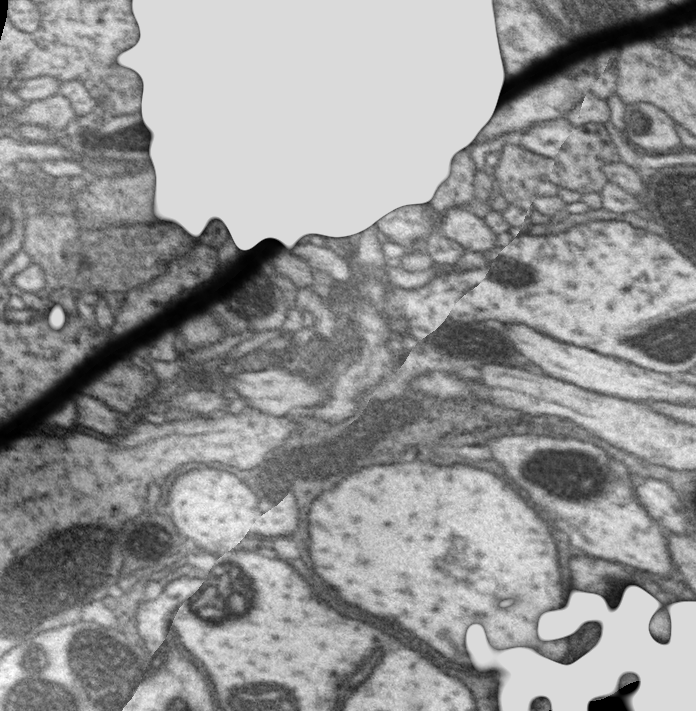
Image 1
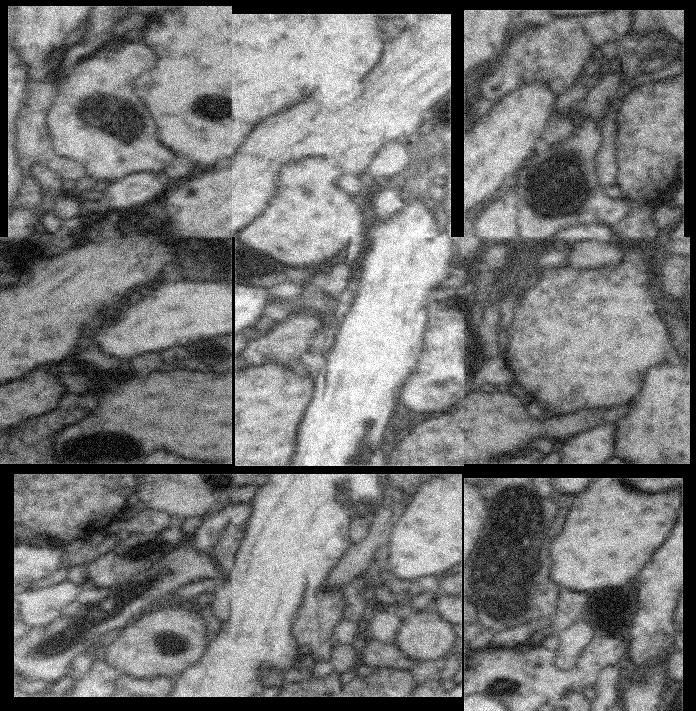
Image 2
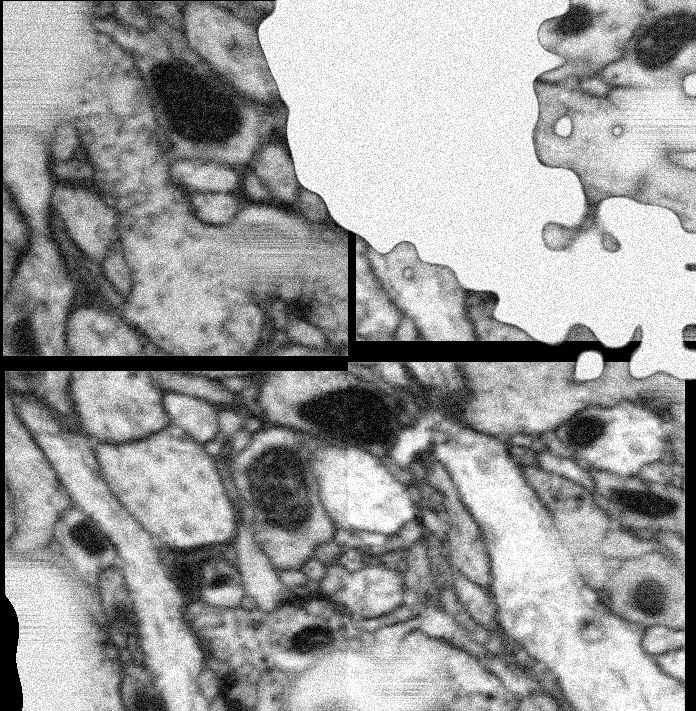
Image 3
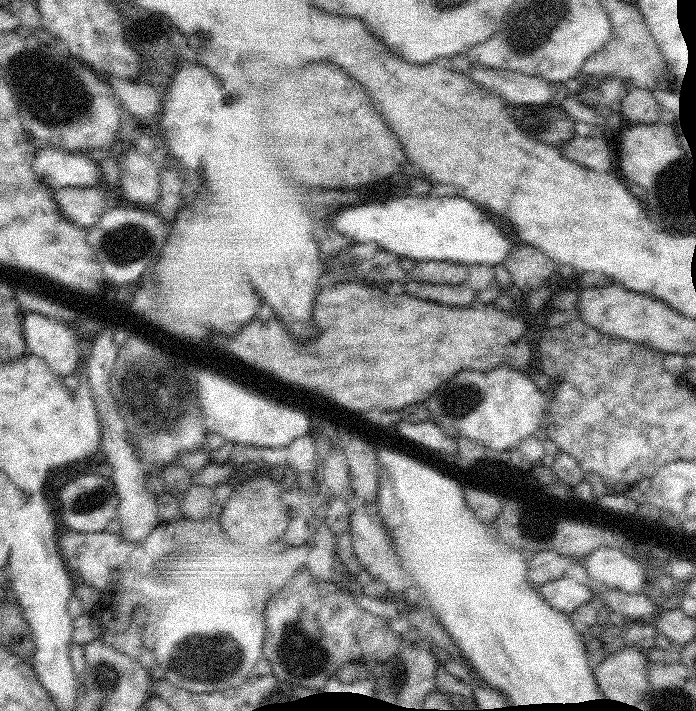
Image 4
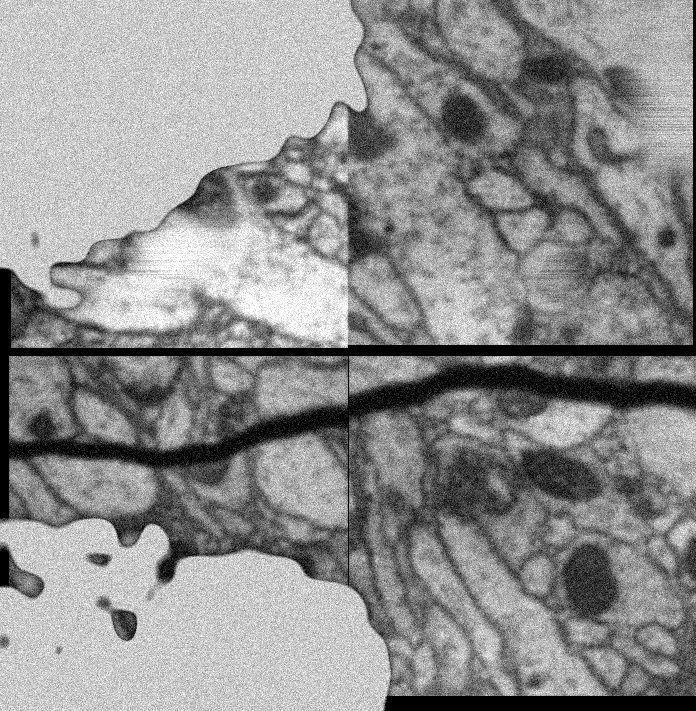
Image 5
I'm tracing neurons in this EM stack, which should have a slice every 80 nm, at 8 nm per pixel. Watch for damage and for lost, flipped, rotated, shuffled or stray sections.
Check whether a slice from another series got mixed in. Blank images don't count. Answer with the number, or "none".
1

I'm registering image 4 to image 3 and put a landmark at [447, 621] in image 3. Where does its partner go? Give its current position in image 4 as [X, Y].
[333, 553]

